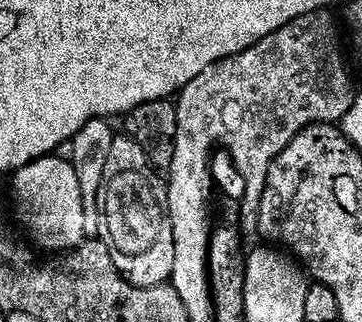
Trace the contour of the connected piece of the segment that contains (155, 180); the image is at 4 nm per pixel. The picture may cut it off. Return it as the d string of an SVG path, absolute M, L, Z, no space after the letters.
M116 137L99 190L99 235L109 257L134 287L161 287L173 273L173 225L167 208L167 189L137 141Z

